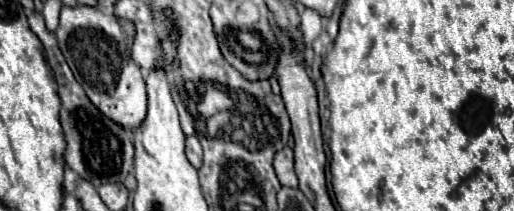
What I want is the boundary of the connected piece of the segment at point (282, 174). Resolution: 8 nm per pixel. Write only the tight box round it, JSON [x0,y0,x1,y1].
[273,146,297,188]

